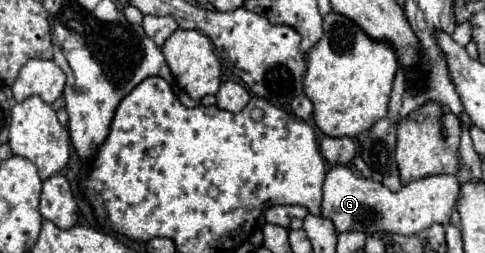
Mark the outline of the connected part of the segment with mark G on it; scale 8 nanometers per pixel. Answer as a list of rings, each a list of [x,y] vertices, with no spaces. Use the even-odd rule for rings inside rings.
[[[336,164],[328,170],[322,190],[320,216],[332,220],[336,234],[352,230],[364,234],[422,234],[432,226],[432,222],[448,224],[460,188],[456,176],[432,176],[408,182],[400,192],[390,192],[384,184],[362,178],[348,166]]]

